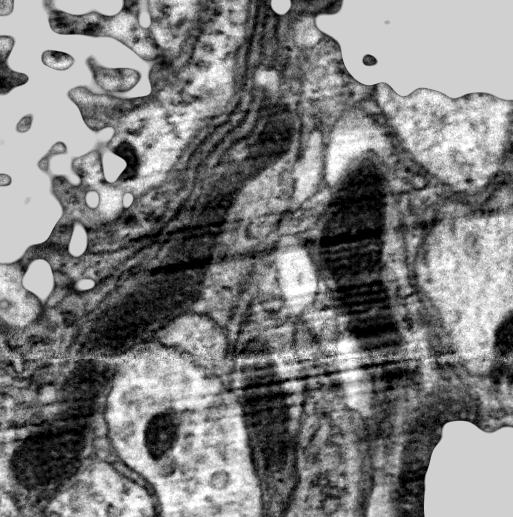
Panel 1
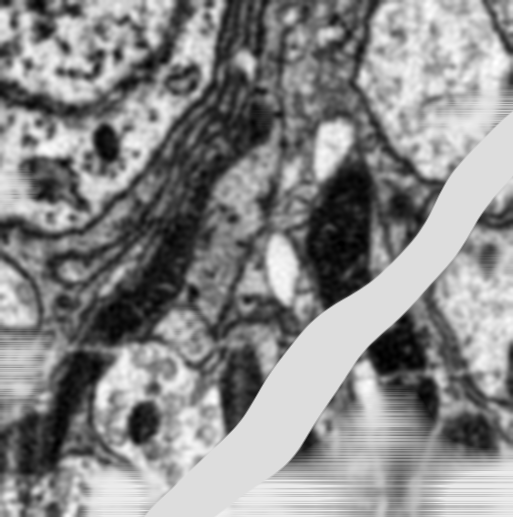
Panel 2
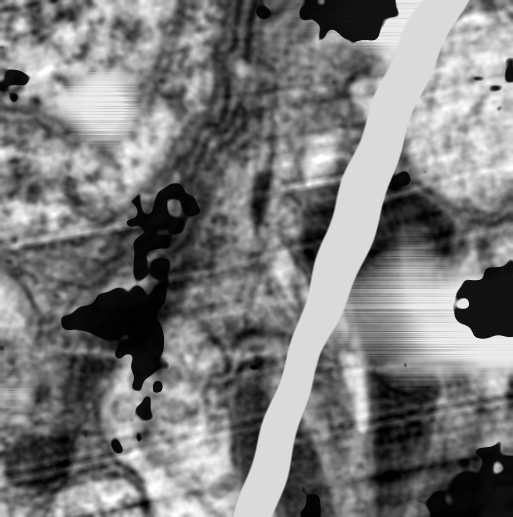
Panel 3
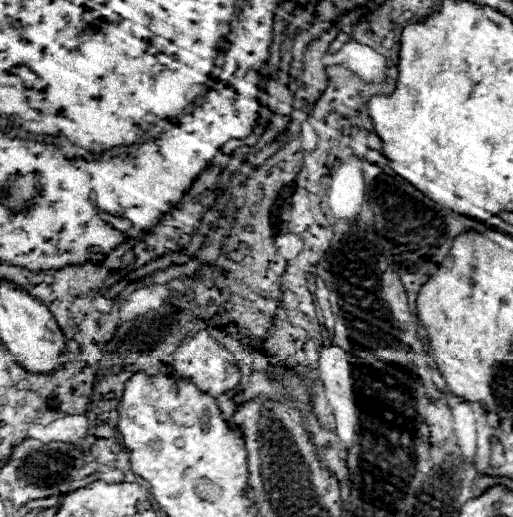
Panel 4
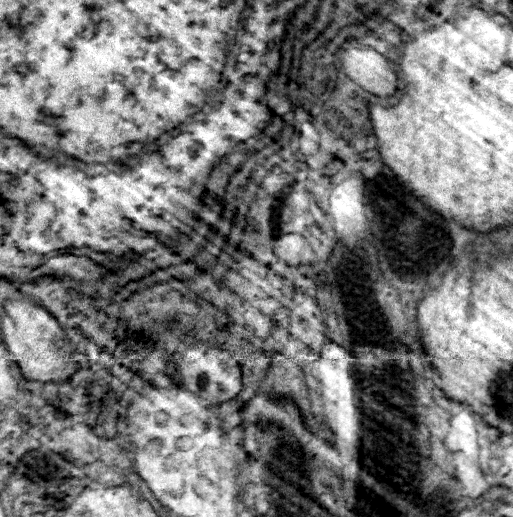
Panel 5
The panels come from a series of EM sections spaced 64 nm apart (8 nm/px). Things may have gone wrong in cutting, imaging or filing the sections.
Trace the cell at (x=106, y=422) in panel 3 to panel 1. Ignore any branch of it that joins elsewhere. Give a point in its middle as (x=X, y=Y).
(x=173, y=423)

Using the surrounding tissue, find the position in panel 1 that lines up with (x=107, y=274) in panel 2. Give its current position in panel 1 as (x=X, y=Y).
(x=119, y=284)

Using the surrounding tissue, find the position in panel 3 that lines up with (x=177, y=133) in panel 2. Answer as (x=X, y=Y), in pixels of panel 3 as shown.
(x=174, y=140)

